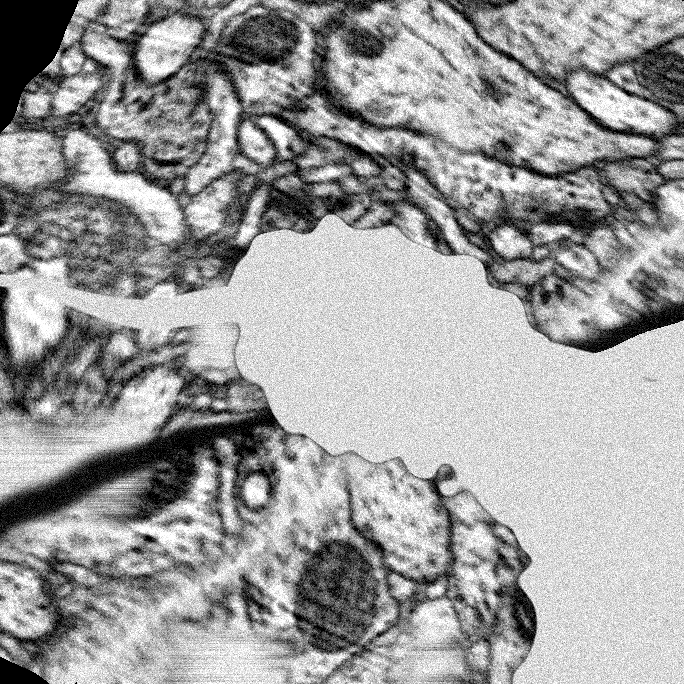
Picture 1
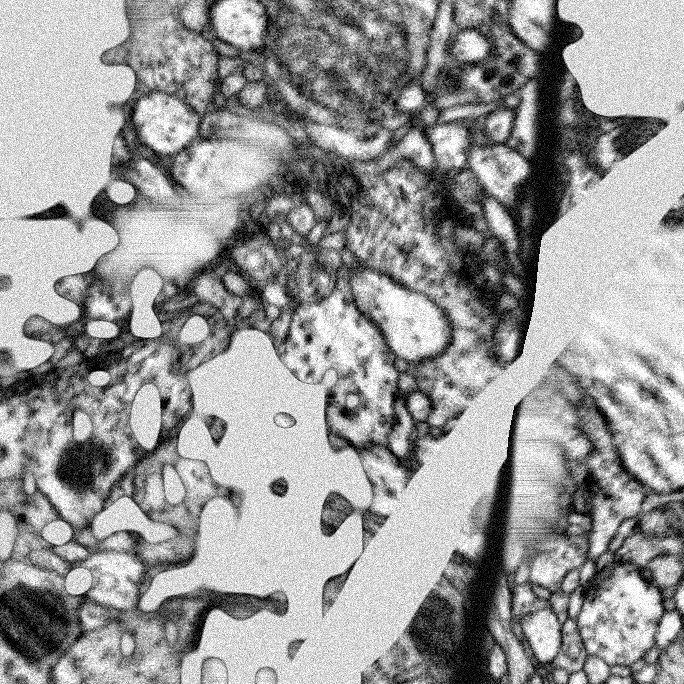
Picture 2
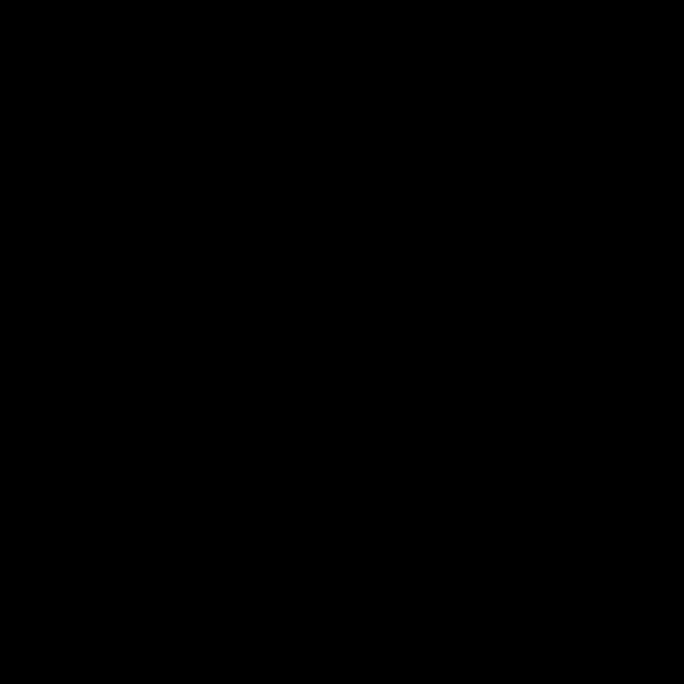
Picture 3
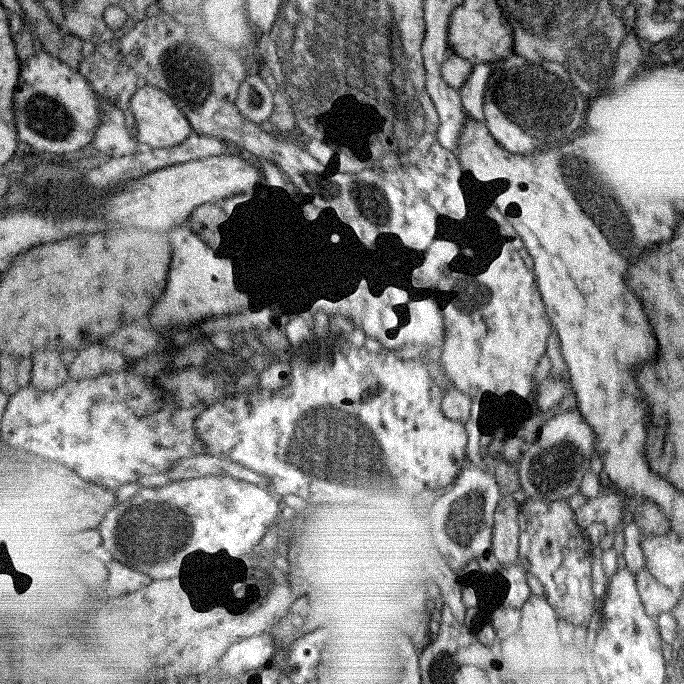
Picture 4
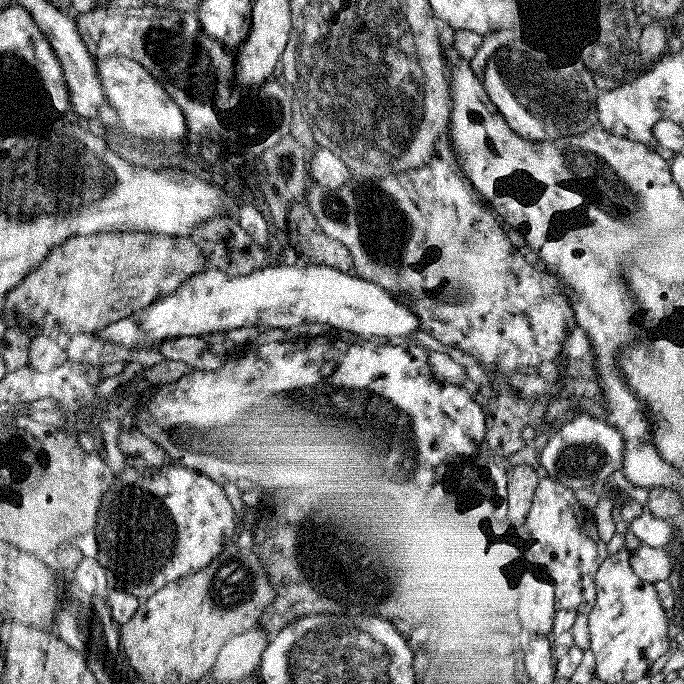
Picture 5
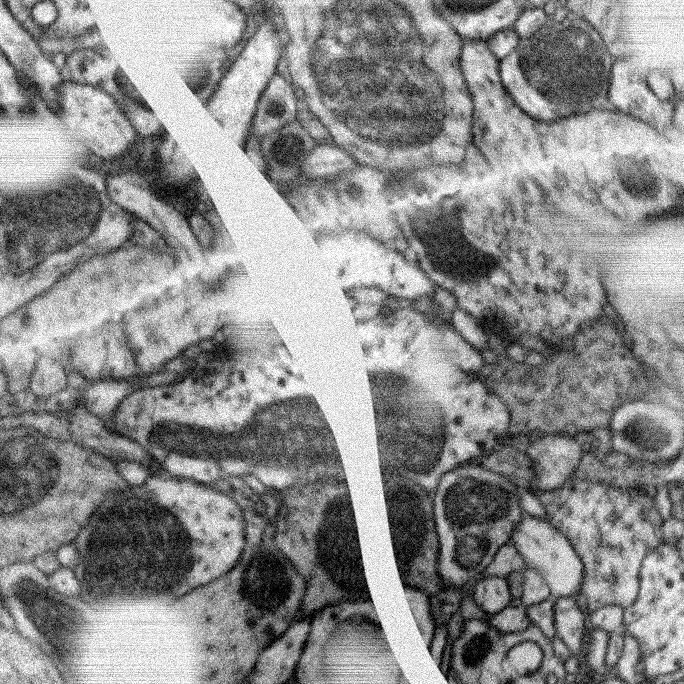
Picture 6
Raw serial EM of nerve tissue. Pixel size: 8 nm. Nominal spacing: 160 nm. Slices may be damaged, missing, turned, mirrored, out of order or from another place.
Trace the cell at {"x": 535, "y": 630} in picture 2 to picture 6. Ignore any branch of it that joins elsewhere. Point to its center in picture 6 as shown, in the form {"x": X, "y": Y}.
{"x": 543, "y": 548}

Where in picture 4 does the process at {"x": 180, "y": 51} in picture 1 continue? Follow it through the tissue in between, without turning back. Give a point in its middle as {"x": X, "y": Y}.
{"x": 480, "y": 32}

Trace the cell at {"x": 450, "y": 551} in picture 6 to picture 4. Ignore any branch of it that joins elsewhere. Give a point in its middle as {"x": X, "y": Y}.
{"x": 462, "y": 524}

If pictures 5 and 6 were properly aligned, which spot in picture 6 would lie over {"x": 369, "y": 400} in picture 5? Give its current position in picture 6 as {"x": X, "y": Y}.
{"x": 400, "y": 393}

